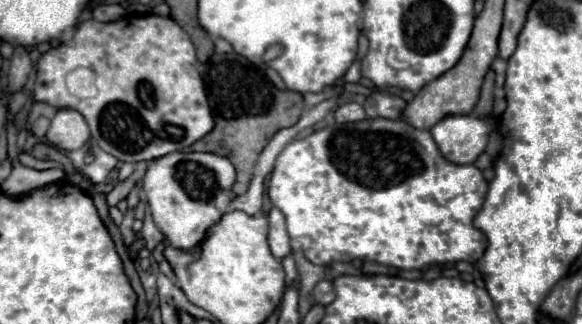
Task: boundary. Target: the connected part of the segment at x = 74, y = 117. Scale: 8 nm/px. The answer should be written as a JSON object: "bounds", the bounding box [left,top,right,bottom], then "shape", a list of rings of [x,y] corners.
{"bounds":[46,109,90,151],"shape":[[[60,109],[50,123],[46,139],[60,151],[76,151],[88,143],[90,133],[84,117],[78,111]]]}

